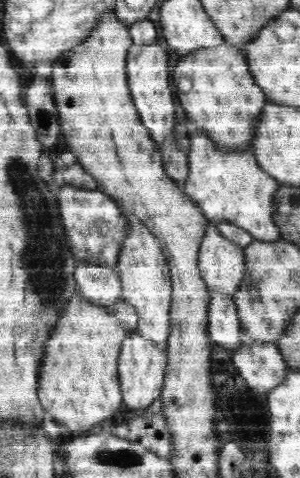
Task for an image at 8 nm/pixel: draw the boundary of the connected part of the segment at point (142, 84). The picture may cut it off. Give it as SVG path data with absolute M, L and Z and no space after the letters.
M133 43L127 55L126 74L128 74L130 94L135 106L138 107L141 121L149 129L153 141L164 141L176 123L176 99L174 91L170 89L168 63L170 63L168 51L158 43L146 45Z

